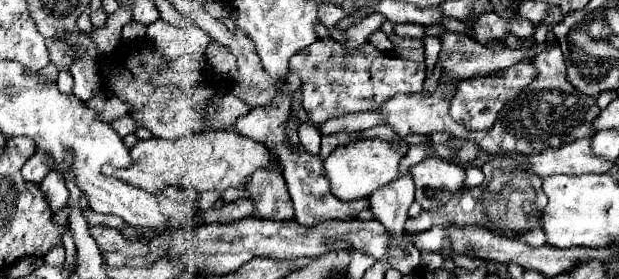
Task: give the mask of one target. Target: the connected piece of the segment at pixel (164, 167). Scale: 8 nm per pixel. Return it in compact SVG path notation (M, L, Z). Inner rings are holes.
M206 131L182 139L150 137L146 141L138 141L130 149L130 157L134 161L130 167L116 169L112 165L104 165L102 173L134 187L146 189L148 193L162 193L168 185L190 187L200 193L224 193L228 187L244 189L244 181L248 179L248 175L270 163L268 149L262 143L252 141L248 137L240 137L232 131Z

